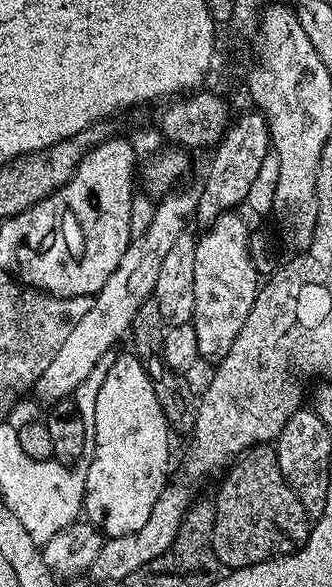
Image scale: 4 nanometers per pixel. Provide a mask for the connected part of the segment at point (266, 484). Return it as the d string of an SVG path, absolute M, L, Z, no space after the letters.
M274 445L253 446L246 454L236 457L219 484L219 491L213 495L213 552L217 552L220 567L240 570L291 554L306 544L313 522L305 508L301 508L301 500L297 500L293 488L289 488Z

